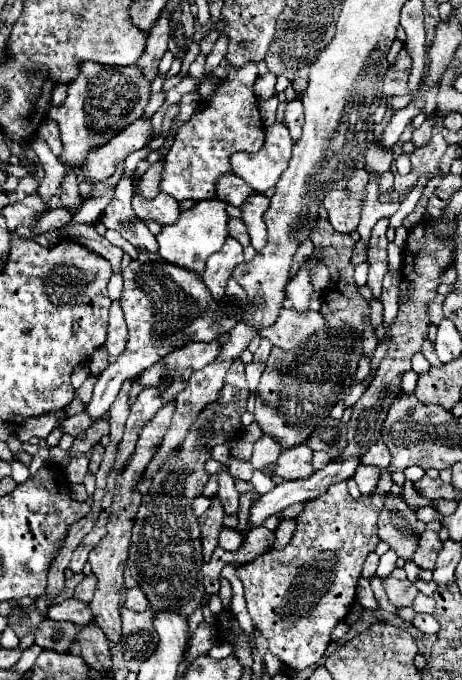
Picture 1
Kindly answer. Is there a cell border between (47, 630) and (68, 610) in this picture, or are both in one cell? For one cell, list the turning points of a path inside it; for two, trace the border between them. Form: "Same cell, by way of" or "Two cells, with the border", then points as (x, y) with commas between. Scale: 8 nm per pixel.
Two cells, with the border (46, 616), (50, 617), (52, 620), (73, 622), (77, 627)

